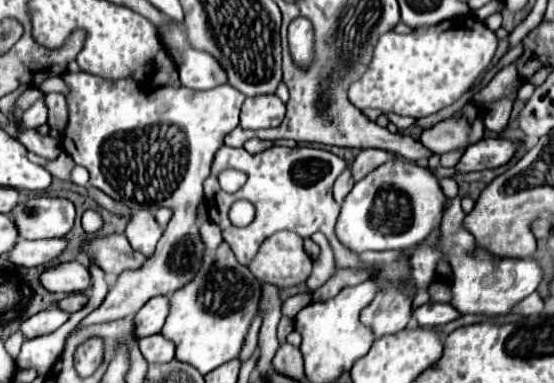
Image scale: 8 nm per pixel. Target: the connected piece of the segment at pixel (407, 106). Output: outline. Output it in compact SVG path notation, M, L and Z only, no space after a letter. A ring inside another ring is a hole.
M457 16L455 20L445 24L435 24L435 26L419 26L411 30L409 34L397 34L397 32L385 32L379 36L375 50L373 50L373 60L367 68L367 72L349 84L347 96L353 106L359 110L365 108L377 108L383 112L395 112L399 116L411 116L411 118L423 118L429 114L439 112L441 108L451 106L457 102L465 92L469 92L477 80L477 76L491 64L495 52L497 52L497 36L493 30L489 30L477 16Z

